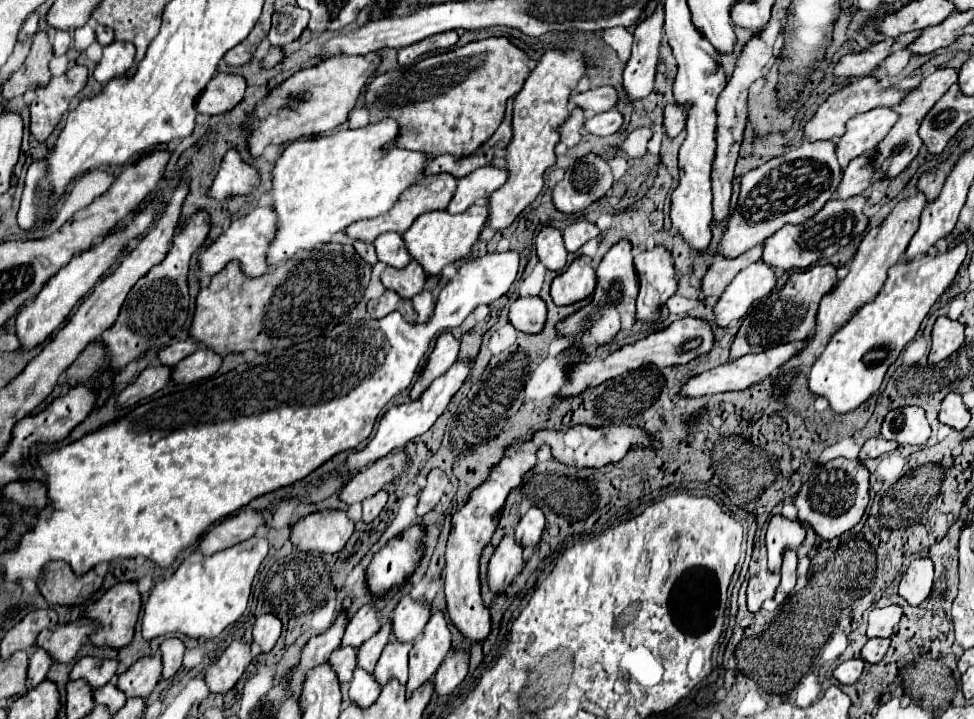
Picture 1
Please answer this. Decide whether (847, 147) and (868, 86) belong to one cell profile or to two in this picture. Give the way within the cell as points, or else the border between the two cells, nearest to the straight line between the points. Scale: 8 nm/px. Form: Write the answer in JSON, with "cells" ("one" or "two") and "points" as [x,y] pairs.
{"cells":"two","points":[[835,140],[846,132],[846,123],[849,123],[850,119],[853,119],[856,115],[871,111],[879,106],[893,106]]}

